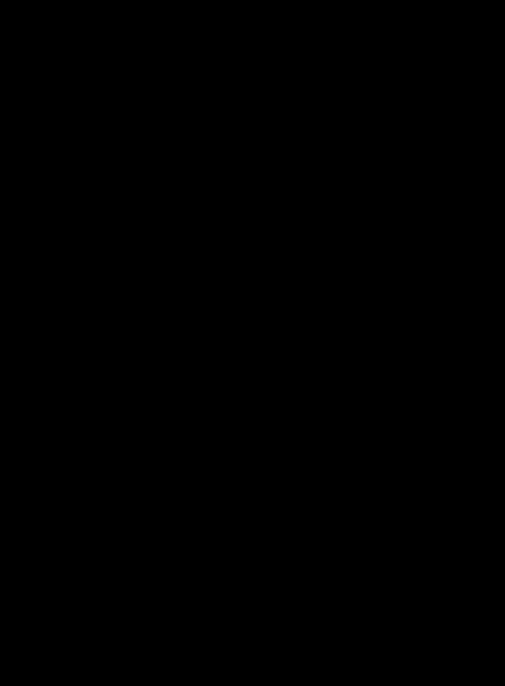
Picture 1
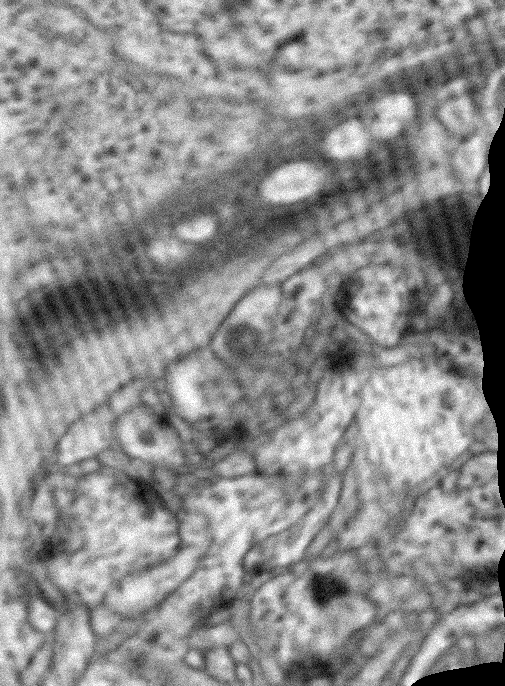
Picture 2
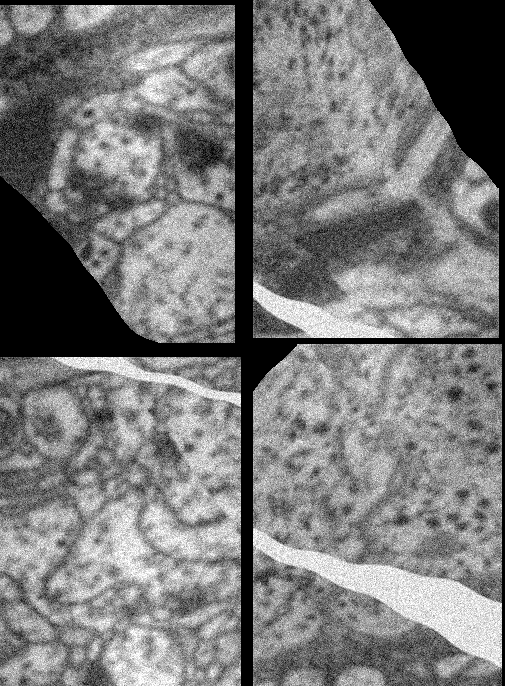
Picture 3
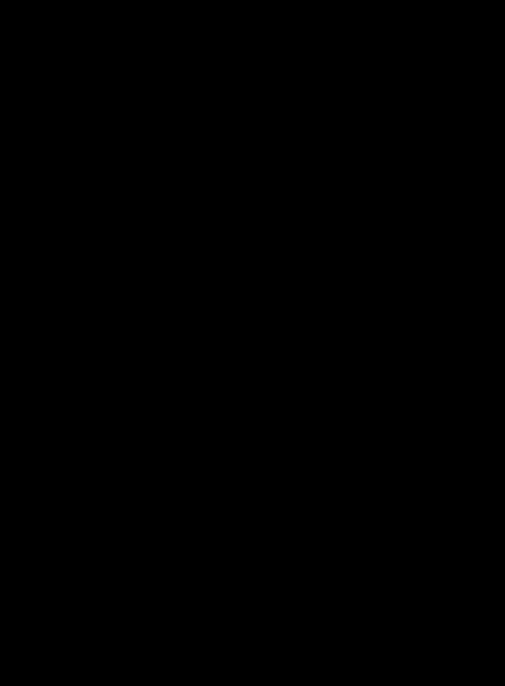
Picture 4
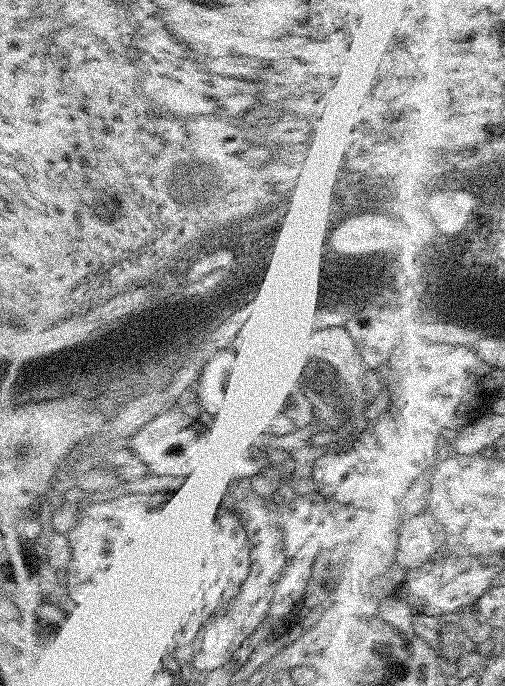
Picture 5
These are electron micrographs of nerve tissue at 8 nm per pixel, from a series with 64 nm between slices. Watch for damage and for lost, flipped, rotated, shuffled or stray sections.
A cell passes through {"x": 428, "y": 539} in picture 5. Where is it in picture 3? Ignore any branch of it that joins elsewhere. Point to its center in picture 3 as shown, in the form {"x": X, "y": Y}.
{"x": 23, "y": 620}

